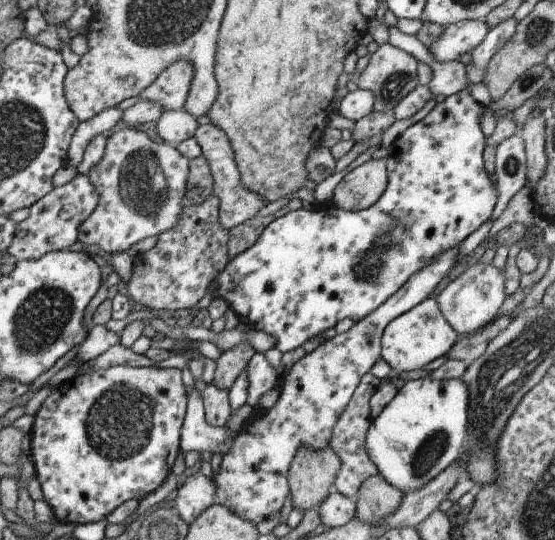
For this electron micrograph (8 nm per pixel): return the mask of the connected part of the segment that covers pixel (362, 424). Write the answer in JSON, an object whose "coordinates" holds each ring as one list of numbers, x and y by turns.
{"coordinates":[[367,371,359,384,353,389,353,394,347,403,347,406,343,409,341,416,338,416,337,422,332,428,332,435,329,439,329,446,334,453,339,457,340,467,336,474,333,486,337,493,343,496,355,499,357,489,361,486,361,483,367,478,374,477,378,474,378,470,375,465,369,460,366,453,365,440,366,430,370,423,370,408,369,397,376,391,376,387,384,382,379,380,376,376,373,376,370,371]]}

